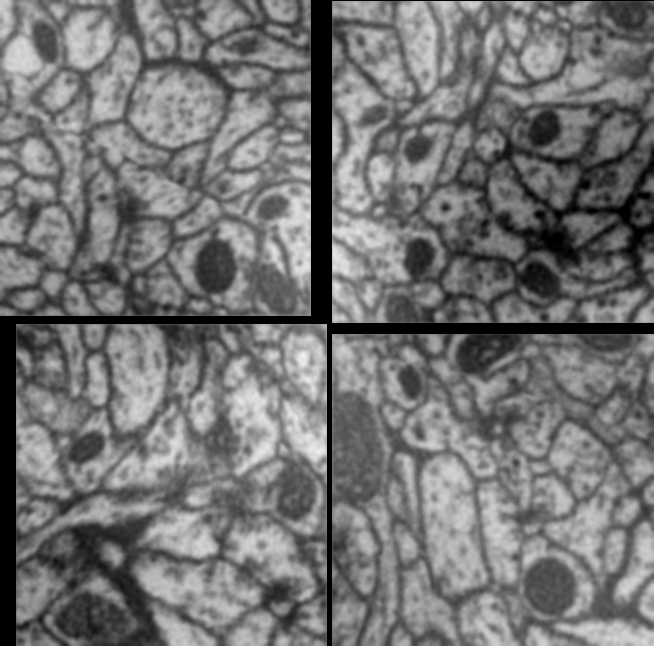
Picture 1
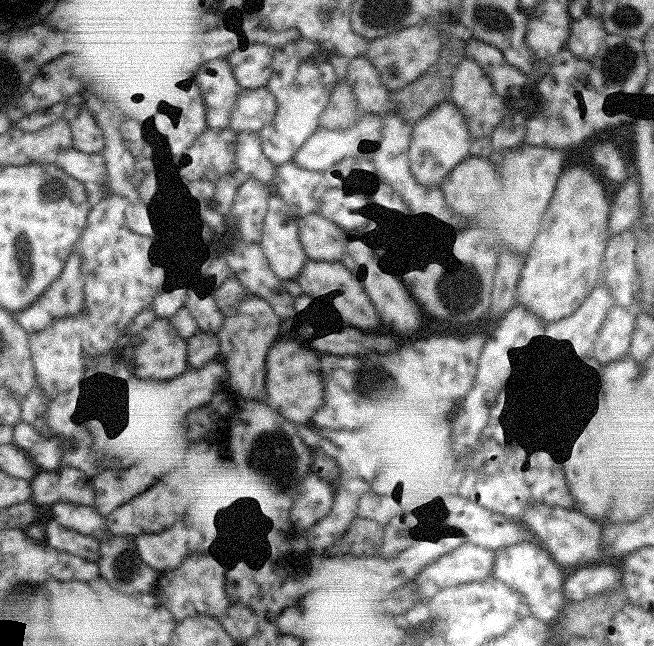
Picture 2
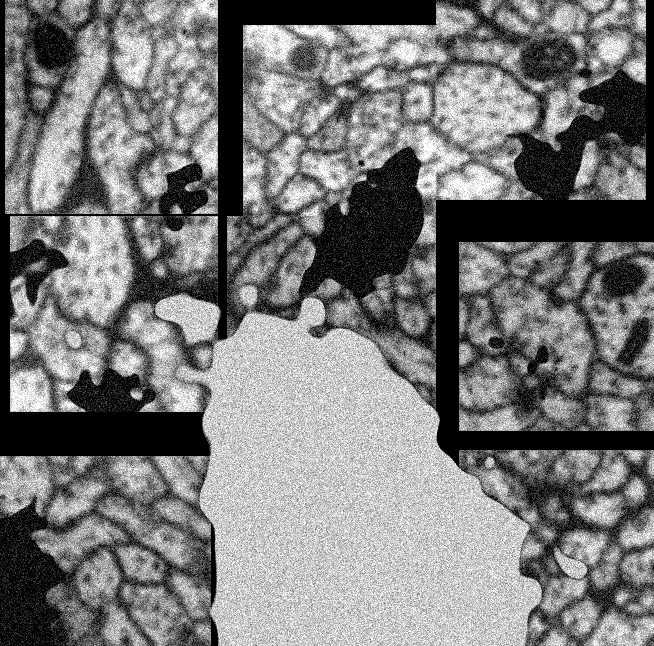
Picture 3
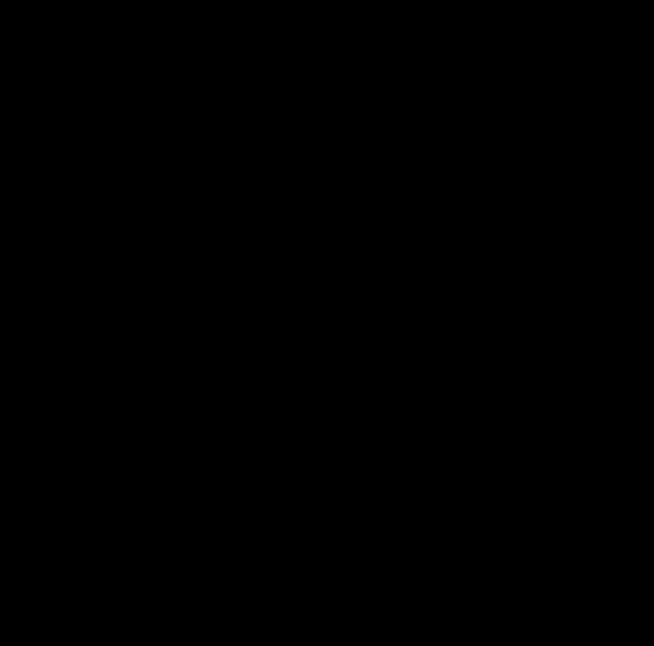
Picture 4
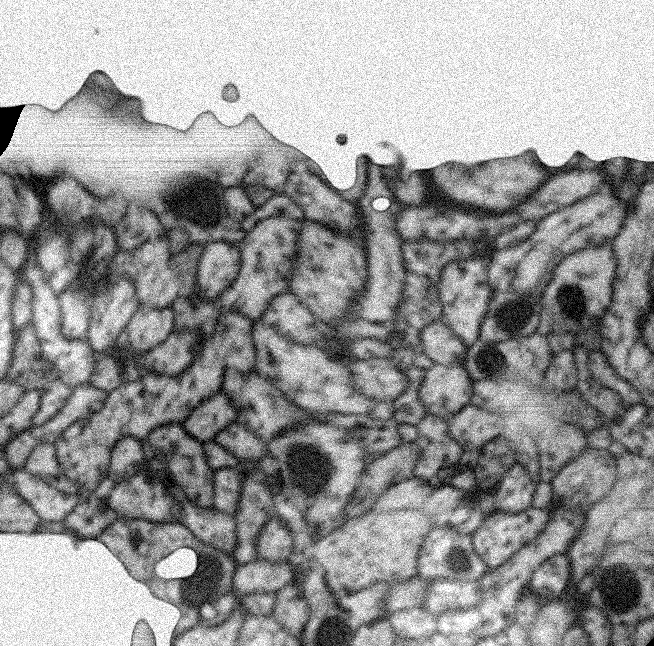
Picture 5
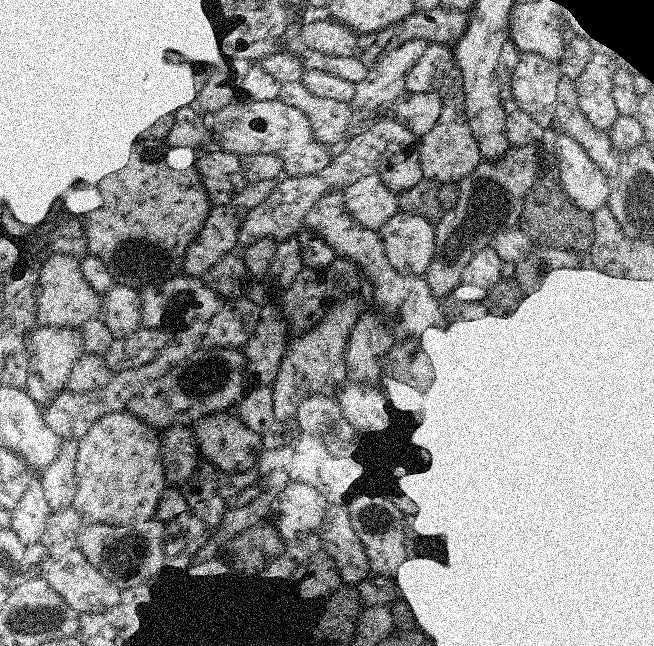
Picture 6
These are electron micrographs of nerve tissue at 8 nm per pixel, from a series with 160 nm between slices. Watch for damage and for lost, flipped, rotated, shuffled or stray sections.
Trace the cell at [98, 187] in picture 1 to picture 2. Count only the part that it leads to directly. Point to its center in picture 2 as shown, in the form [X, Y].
[243, 255]

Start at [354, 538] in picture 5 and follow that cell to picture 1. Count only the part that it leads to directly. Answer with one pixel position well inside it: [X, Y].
[183, 108]

